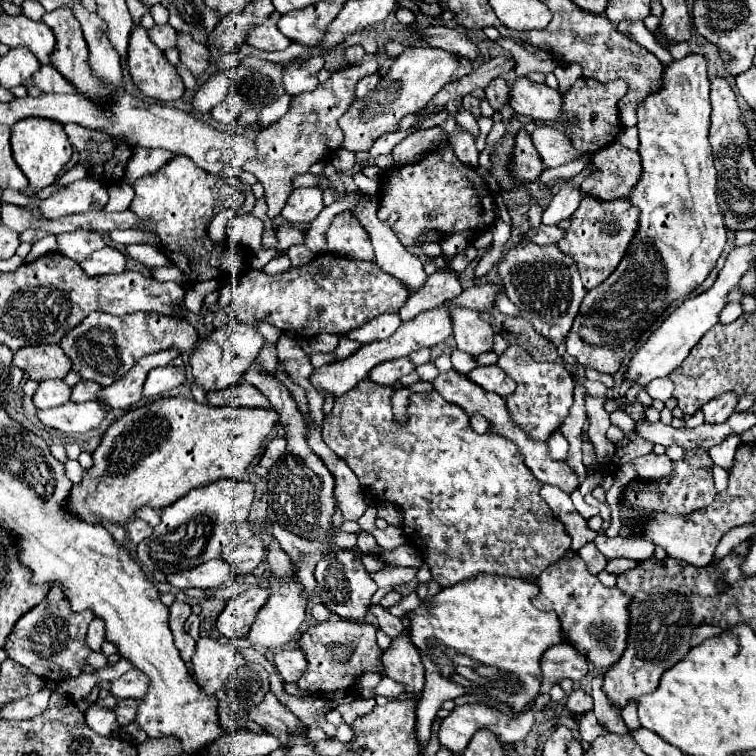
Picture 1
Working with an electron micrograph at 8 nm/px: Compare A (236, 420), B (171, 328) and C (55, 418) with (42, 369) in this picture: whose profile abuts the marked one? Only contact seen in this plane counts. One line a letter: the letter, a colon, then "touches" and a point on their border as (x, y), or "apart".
A: apart
B: touches (67, 355)
C: apart

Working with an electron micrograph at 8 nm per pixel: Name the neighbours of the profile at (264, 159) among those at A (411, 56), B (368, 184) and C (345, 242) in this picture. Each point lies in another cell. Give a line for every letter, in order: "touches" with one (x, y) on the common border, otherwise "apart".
A: touches (340, 125)
B: apart
C: apart

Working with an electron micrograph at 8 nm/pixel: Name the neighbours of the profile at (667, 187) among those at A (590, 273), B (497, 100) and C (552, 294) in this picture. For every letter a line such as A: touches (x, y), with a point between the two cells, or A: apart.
A: touches (627, 246)
B: apart
C: touches (576, 317)

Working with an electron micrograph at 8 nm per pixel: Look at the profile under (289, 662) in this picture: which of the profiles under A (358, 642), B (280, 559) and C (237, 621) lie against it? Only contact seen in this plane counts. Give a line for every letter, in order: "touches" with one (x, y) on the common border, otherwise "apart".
A: touches (306, 660)
B: apart
C: apart

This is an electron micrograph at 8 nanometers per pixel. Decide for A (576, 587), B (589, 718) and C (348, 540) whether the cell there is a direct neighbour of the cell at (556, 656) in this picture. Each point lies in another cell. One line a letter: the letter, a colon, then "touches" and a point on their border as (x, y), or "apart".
A: touches (578, 650)
B: apart
C: apart

